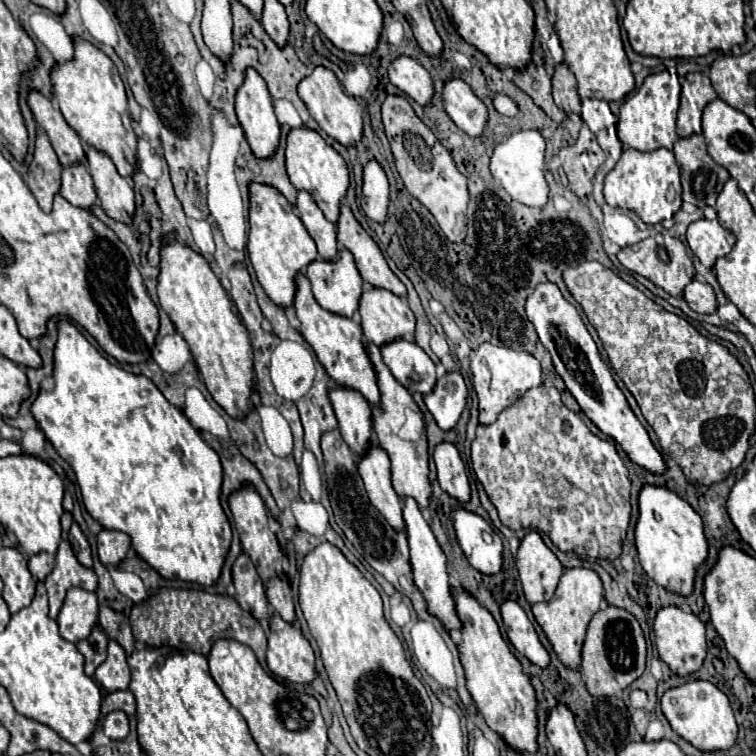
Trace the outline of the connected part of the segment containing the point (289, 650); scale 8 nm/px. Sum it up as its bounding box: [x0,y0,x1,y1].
[266,611,316,683]

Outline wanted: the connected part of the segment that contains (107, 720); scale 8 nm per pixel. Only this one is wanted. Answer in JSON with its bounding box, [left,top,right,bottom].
[102,711,128,741]

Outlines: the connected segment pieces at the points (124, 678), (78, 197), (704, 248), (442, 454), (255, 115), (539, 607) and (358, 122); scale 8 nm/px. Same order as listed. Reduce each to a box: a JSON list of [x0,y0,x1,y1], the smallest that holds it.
[[94,641,130,691],[60,161,98,209],[686,219,732,267],[434,443,470,503],[236,69,280,159],[532,567,604,669],[298,67,362,147]]

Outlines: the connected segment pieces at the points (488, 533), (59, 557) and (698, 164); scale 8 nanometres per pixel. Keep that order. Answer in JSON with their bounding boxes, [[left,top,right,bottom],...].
[[452,507,504,575],[44,539,98,619],[674,135,730,207]]

